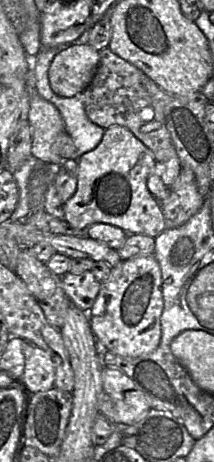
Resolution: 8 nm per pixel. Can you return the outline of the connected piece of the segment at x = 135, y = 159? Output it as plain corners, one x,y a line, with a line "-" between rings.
106,128
97,147
81,155
77,163
76,192
63,204
64,220
73,228
86,231
94,223
105,223
122,229
127,235
146,235
153,239
166,229
161,203
147,187
147,180
155,165
154,155
128,128

